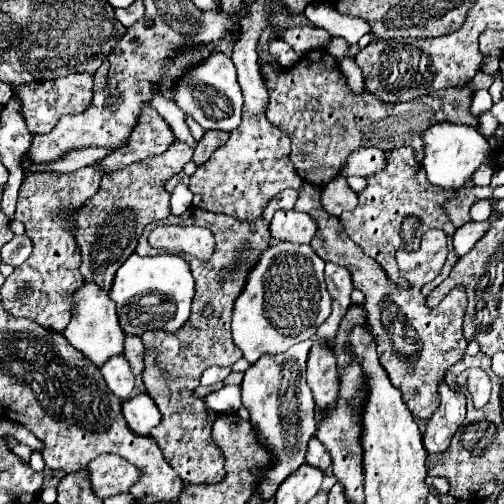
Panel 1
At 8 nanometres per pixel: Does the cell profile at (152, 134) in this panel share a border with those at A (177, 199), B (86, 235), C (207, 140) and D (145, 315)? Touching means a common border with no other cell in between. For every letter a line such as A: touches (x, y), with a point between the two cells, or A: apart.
A: apart
B: touches (139, 160)
C: apart
D: apart

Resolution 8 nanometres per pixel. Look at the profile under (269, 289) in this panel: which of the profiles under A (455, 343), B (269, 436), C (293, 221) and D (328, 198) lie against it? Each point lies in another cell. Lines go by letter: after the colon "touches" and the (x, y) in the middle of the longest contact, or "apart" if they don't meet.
A: touches (317, 253)
B: touches (282, 351)
C: touches (291, 241)
D: apart

